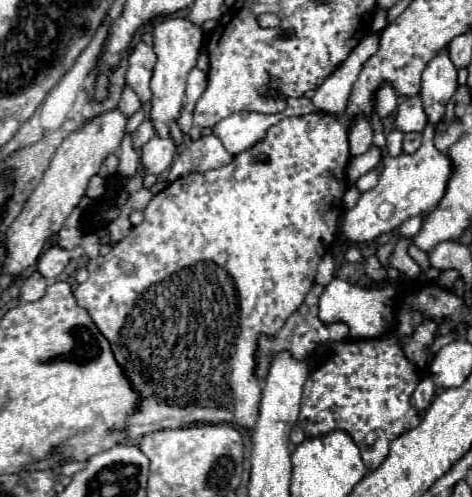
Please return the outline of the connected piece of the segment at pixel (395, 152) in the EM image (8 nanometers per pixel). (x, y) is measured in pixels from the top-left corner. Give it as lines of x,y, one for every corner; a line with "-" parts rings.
392,130
386,136
386,150
388,150
390,156
400,156
402,154
402,138
404,138
404,134
400,130

